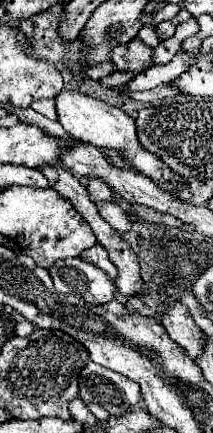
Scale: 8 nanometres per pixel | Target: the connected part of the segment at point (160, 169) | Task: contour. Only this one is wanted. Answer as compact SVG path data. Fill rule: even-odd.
M62 90L58 96L56 96L56 114L58 114L58 122L64 126L64 130L76 138L76 140L82 140L86 144L92 144L96 148L114 148L114 150L120 150L124 154L124 158L144 176L152 178L152 180L176 180L180 182L180 178L170 172L170 168L154 154L146 152L138 138L136 138L136 124L134 120L122 112L120 108L114 108L102 100L96 100L92 96L86 96L82 94L80 90Z

